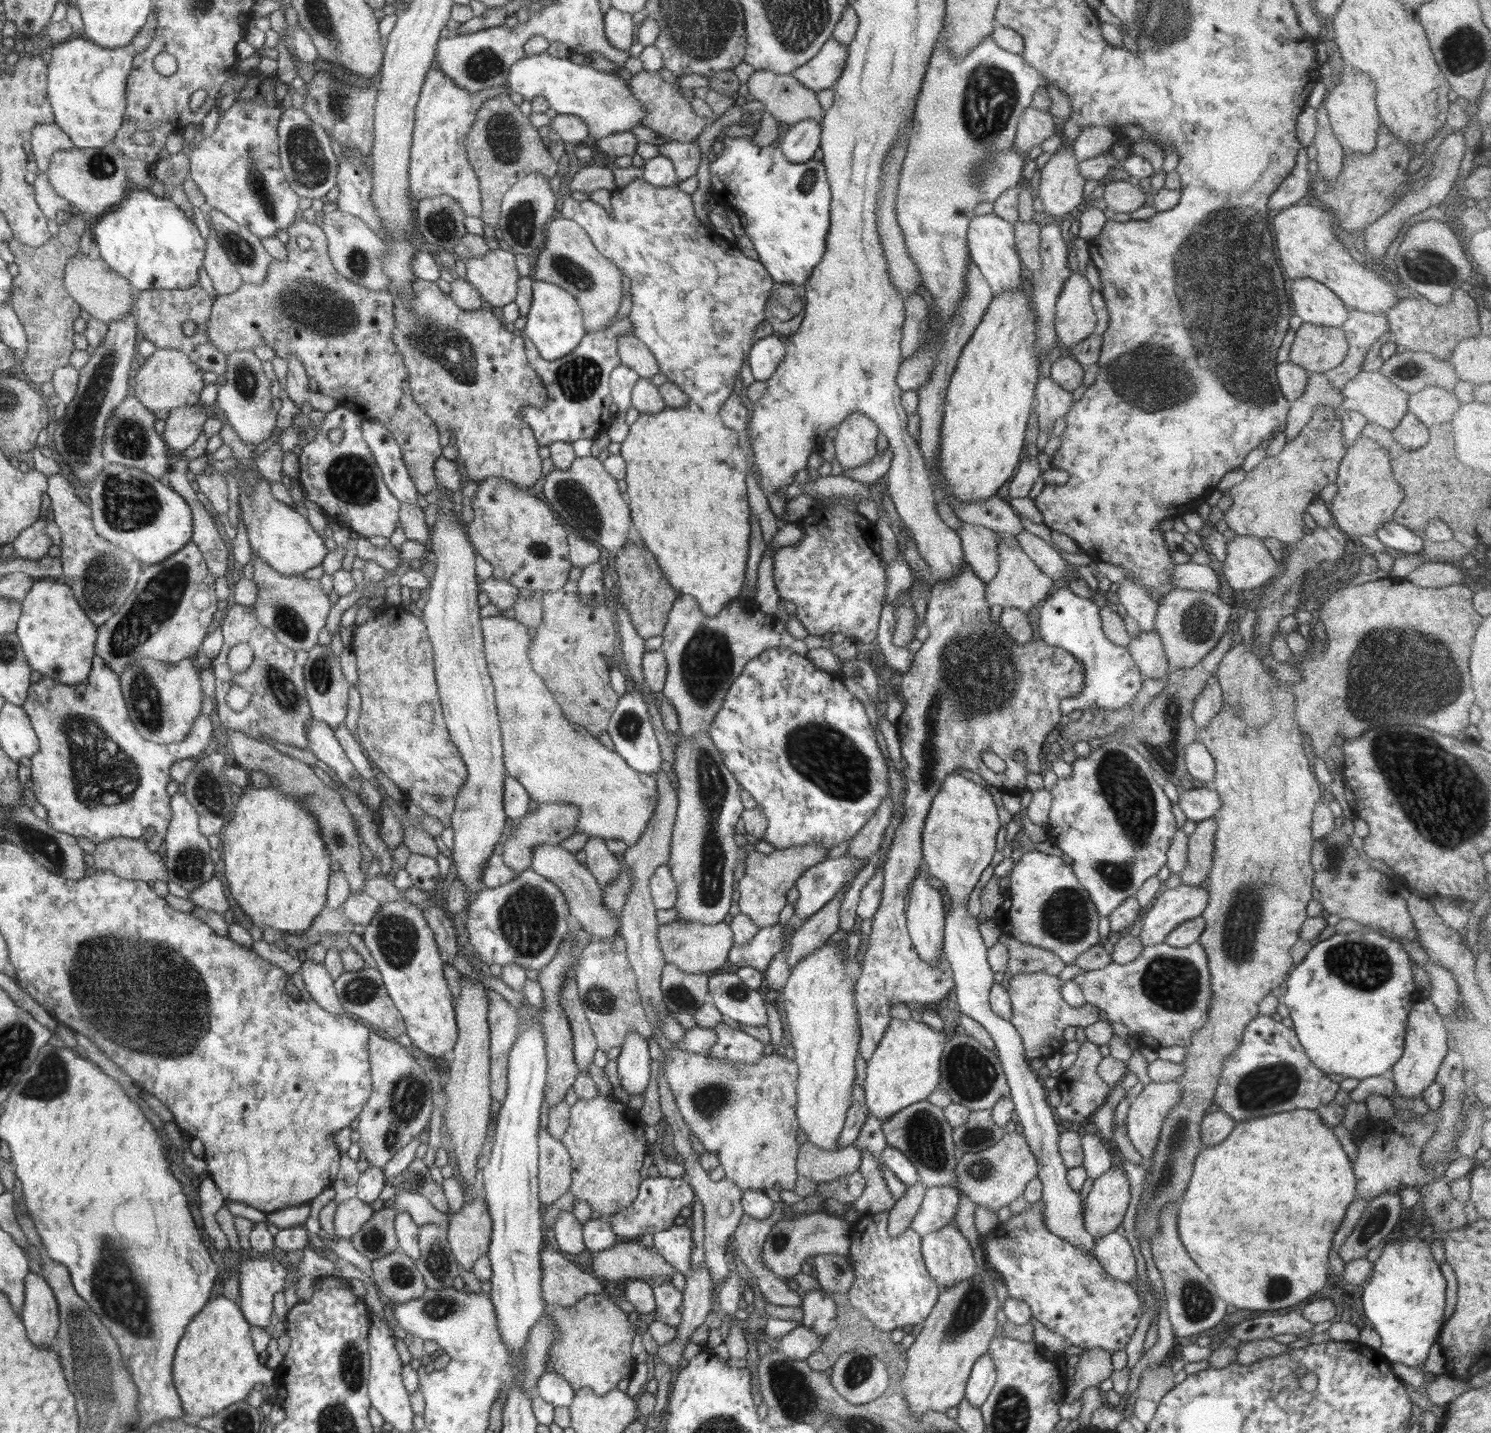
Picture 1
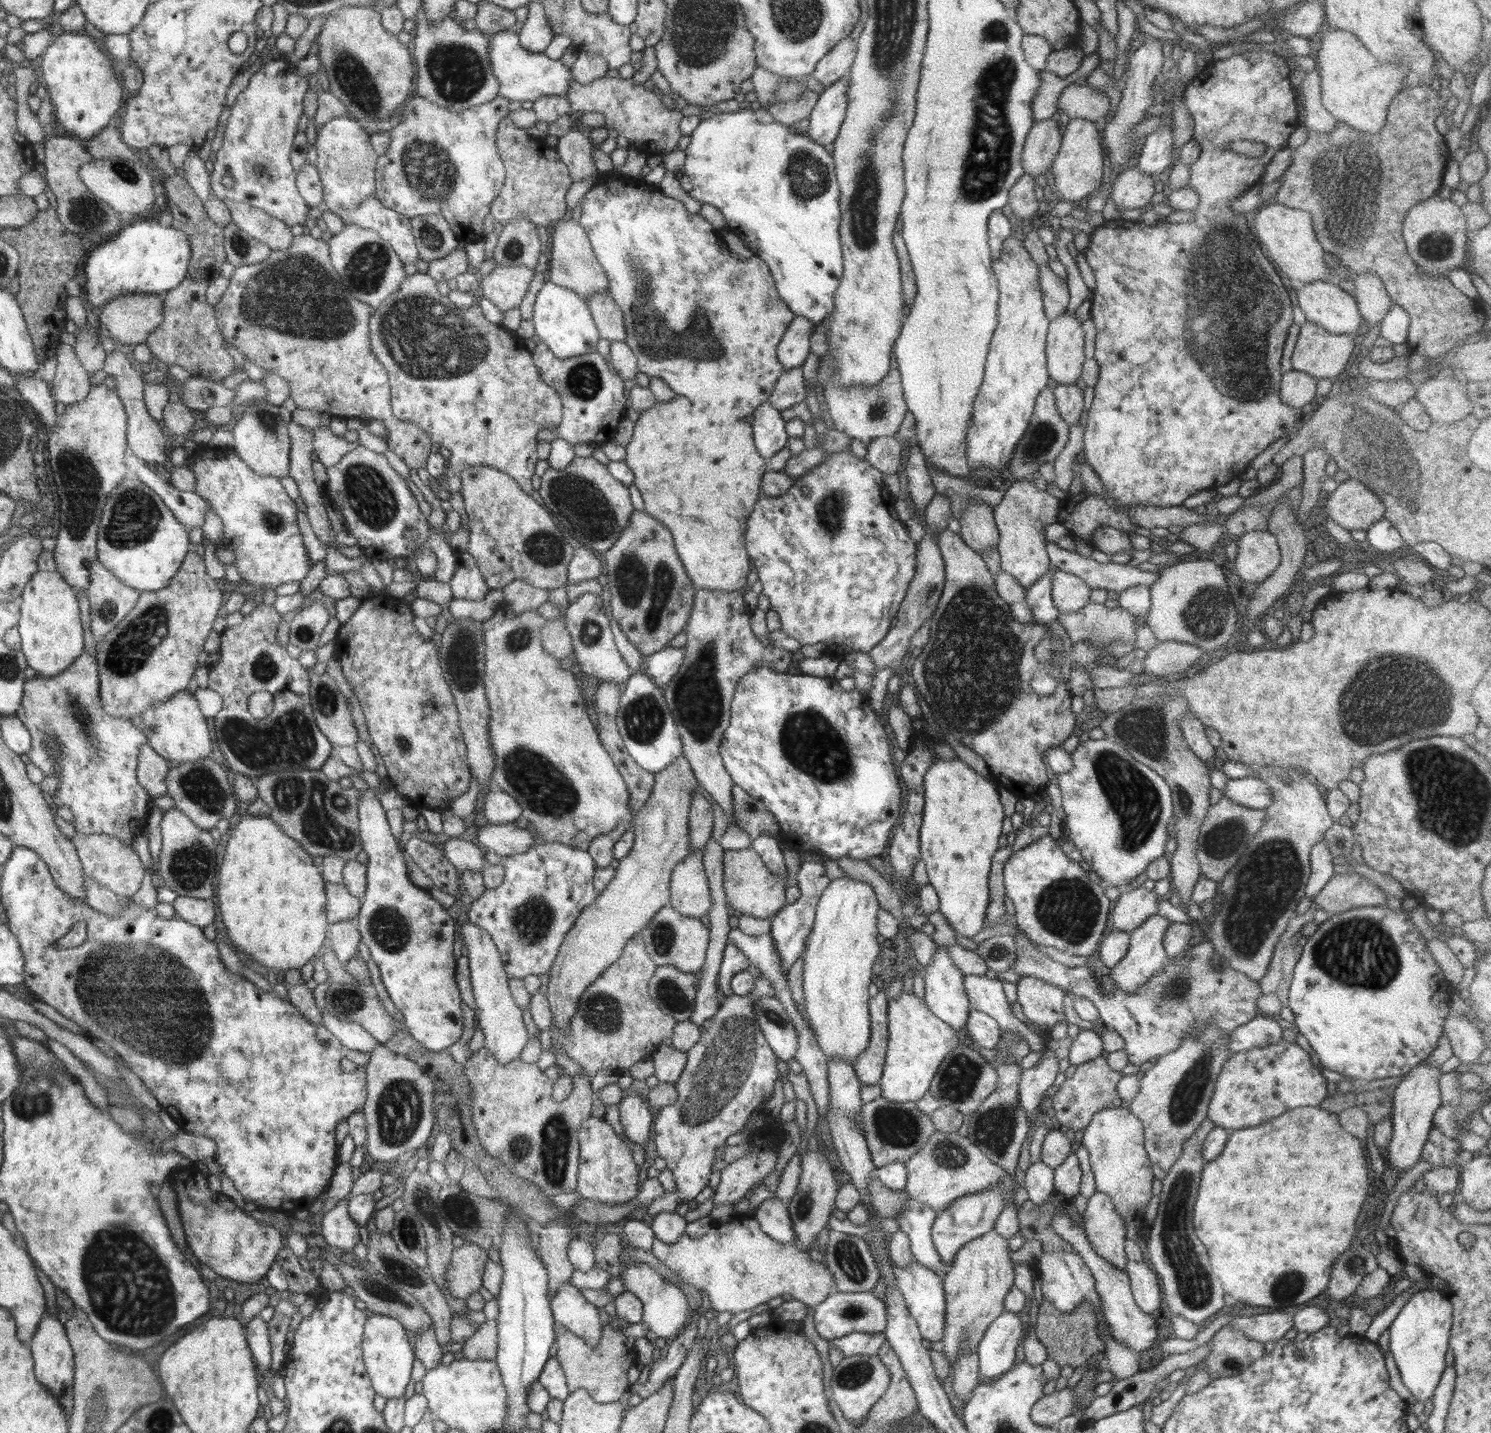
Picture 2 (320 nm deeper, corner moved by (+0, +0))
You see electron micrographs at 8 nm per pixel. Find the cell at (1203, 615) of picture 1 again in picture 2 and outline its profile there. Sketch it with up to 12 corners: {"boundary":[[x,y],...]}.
{"boundary":[[1222,567],[1159,571],[1145,623],[1214,652],[1240,627]]}

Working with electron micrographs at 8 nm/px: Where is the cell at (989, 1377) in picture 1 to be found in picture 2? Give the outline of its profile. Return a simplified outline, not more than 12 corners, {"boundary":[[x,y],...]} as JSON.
{"boundary":[[1005,1310],[978,1346],[980,1381],[1014,1367],[1022,1320]]}

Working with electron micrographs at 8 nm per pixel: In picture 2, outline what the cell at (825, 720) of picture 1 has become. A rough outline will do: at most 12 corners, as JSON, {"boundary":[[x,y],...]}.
{"boundary":[[757,666],[719,752],[797,852],[867,860],[902,788],[884,717]]}

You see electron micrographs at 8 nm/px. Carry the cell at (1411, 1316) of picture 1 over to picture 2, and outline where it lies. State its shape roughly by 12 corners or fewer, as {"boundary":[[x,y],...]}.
{"boundary":[[1415,1290],[1389,1326],[1402,1382],[1428,1402],[1446,1367],[1453,1306]]}

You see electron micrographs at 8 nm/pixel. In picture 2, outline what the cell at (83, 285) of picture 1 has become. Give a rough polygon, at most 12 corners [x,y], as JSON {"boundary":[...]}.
{"boundary":[[130,293],[98,312],[124,348],[146,342],[163,319],[162,296]]}

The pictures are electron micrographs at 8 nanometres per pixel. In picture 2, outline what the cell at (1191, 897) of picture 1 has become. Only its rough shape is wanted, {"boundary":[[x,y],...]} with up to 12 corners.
{"boundary":[[1151,916],[1130,932],[1110,978],[1135,992],[1168,961],[1163,938],[1170,921]]}

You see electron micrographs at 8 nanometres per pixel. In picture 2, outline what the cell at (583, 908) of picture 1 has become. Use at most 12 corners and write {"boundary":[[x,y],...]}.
{"boundary":[[516,823],[487,824],[477,833],[485,852],[526,852],[536,834]]}

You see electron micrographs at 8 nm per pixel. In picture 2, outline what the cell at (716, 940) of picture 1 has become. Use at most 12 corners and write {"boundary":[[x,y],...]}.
{"boundary":[[669,904],[640,933],[656,966],[698,972],[709,929]]}

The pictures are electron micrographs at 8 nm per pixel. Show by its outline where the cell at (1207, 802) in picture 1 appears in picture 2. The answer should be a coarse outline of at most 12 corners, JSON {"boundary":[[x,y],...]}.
{"boundary":[[1254,776],[1228,779],[1223,792],[1246,808],[1265,810],[1271,788]]}

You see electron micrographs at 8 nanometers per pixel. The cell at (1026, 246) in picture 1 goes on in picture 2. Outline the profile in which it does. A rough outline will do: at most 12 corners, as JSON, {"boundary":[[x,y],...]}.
{"boundary":[[1048,264],[1038,265],[1038,282],[1048,320],[1069,303],[1067,282]]}

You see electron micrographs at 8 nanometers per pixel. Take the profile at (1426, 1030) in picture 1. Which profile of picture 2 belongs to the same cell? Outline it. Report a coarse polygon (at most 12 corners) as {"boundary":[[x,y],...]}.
{"boundary":[[1419,1062],[1392,1097],[1388,1160],[1421,1159],[1441,1106],[1438,1067]]}

